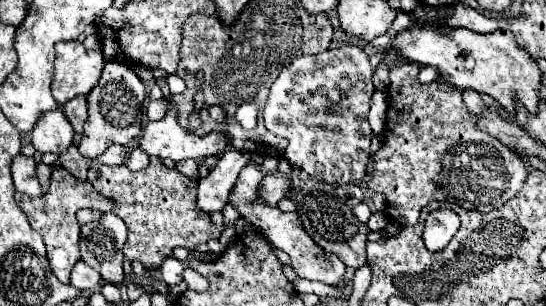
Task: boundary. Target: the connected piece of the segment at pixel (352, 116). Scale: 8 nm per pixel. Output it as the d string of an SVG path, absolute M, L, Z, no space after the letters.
M344 45L338 49L322 51L318 55L302 55L296 57L288 67L284 67L278 79L272 83L262 113L264 125L270 133L288 139L284 157L310 177L316 177L332 185L358 183L366 175L366 165L370 157L372 129L368 125L368 109L372 93L372 67L368 55L360 47Z

